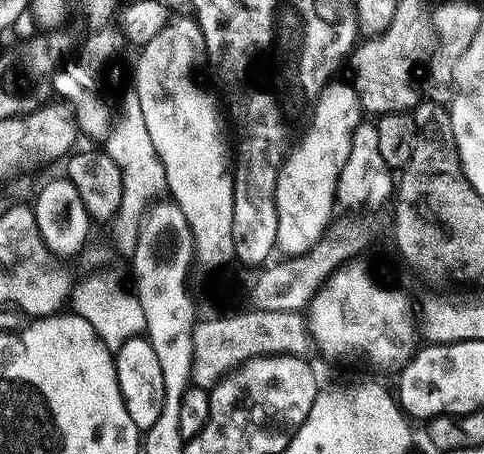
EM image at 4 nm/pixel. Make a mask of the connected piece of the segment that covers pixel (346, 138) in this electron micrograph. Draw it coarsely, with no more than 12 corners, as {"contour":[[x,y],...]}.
{"contour":[[348,80],[323,87],[275,183],[277,249],[297,257],[335,217],[363,120]]}

